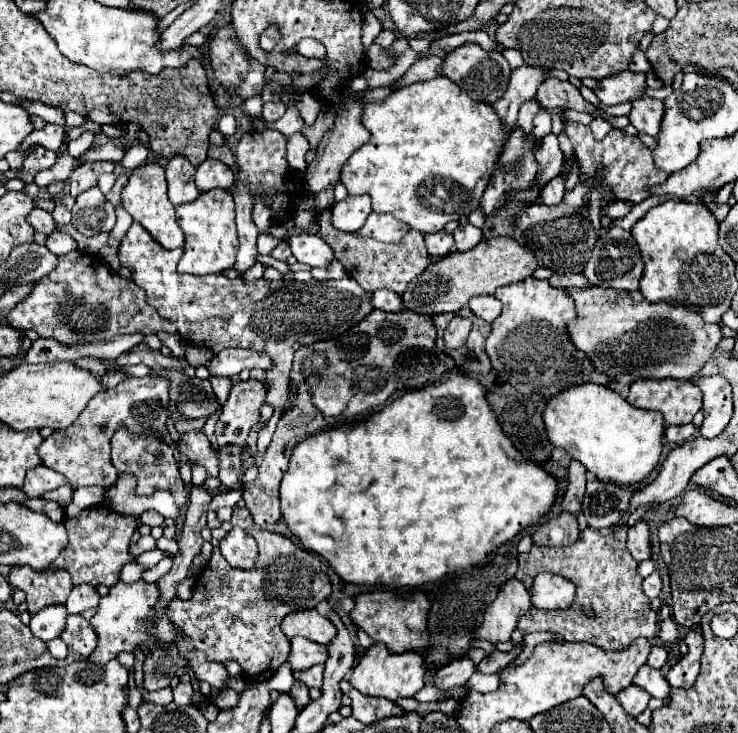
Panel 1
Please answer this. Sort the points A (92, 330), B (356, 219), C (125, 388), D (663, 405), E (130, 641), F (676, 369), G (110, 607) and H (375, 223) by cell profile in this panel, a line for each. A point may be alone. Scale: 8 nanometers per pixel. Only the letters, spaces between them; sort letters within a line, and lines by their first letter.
A
B
C
D
E G
F
H

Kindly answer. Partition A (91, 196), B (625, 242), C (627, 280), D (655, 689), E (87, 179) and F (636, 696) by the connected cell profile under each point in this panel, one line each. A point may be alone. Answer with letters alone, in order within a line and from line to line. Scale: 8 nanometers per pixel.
A
B C
D
E
F

